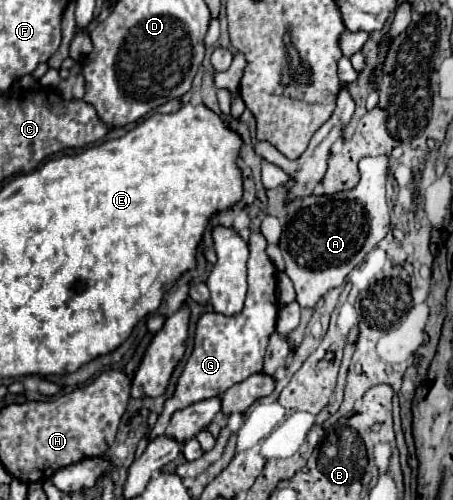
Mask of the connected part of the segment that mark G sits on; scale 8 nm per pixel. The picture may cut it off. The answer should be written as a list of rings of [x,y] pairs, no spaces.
[[[250,232],[248,248],[248,294],[244,308],[236,316],[220,316],[218,312],[206,312],[196,322],[194,350],[186,360],[180,378],[176,382],[176,392],[164,402],[164,410],[158,416],[156,426],[150,432],[150,438],[162,436],[172,414],[194,402],[222,396],[230,386],[246,380],[248,376],[262,370],[264,352],[268,346],[270,334],[276,330],[278,316],[278,290],[276,290],[276,266],[266,254],[266,238],[260,232]]]

